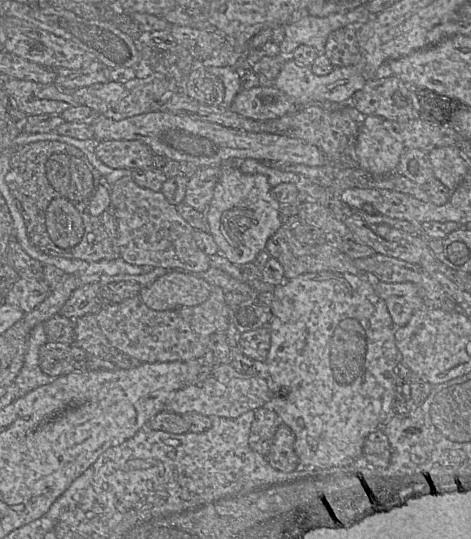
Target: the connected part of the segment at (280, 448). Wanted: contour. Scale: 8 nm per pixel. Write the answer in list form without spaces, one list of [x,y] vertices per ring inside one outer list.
[[[281,423],[275,432],[269,453],[265,457],[267,462],[279,471],[293,471],[299,464],[294,443],[295,436],[293,432],[288,426]]]

